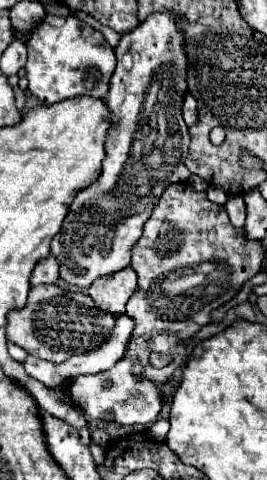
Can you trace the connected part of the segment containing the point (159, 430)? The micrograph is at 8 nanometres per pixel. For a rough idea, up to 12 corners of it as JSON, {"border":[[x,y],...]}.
{"border":[[159,419],[147,433],[155,441],[165,441],[169,421]]}

